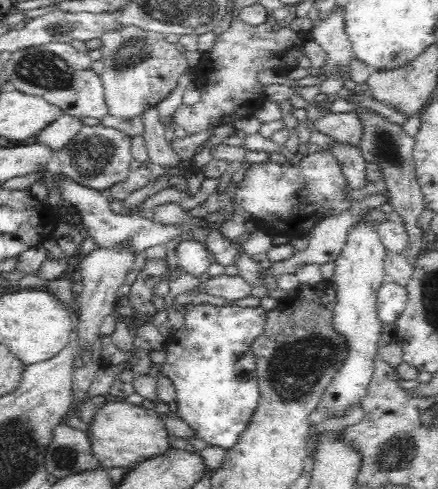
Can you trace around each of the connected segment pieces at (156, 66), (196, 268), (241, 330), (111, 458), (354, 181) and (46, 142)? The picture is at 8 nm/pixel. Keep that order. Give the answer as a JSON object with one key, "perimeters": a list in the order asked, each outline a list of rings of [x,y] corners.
{"perimeters":[[[[132,26],[101,36],[101,47],[99,49],[103,54],[101,61],[104,63],[104,71],[99,77],[104,89],[106,114],[110,114],[110,116],[114,116],[122,122],[131,122],[131,120],[136,120],[148,107],[162,102],[176,90],[178,78],[187,71],[189,66],[184,54],[174,47],[174,43],[168,43],[165,37],[165,34],[146,32]]],[[[200,238],[193,241],[182,241],[174,251],[178,265],[193,277],[199,278],[208,272],[213,257]]],[[[198,302],[182,304],[182,307],[184,307],[183,325],[174,336],[165,339],[163,350],[166,352],[166,358],[161,365],[161,374],[167,376],[176,387],[177,416],[190,425],[199,438],[210,447],[227,451],[234,448],[240,435],[248,430],[259,403],[257,356],[254,346],[255,340],[264,332],[267,310],[261,306],[215,306]]],[[[110,401],[97,410],[92,425],[93,431],[89,435],[95,448],[95,457],[108,469],[133,469],[145,460],[163,457],[178,450],[172,446],[170,429],[157,409],[146,409],[143,405],[134,406],[126,401]]],[[[338,143],[330,151],[340,162],[342,175],[348,182],[351,191],[362,190],[368,182],[365,172],[366,160],[361,156],[359,150],[348,144]]],[[[62,114],[35,134],[34,144],[44,146],[51,154],[58,153],[76,136],[81,125],[76,117]]]]}

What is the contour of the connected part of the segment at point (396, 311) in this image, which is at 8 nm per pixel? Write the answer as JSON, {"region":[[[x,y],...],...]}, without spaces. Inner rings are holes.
{"region":[[[387,279],[378,292],[377,301],[378,318],[384,325],[394,326],[407,305],[405,286]]]}

